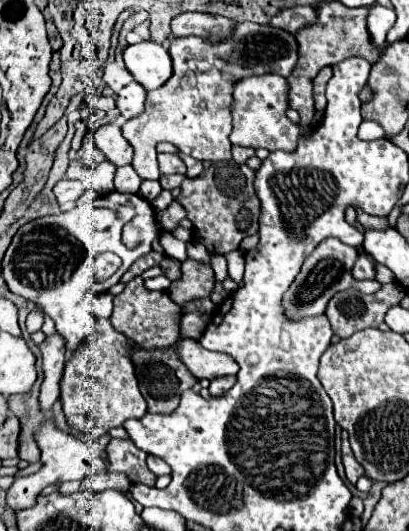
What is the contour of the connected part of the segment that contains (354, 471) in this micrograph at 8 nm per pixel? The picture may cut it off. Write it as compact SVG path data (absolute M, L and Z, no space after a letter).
M342 432L342 462L344 462L344 470L346 470L346 478L356 484L356 480L364 474L364 468L356 462L352 448L348 444L348 432Z

